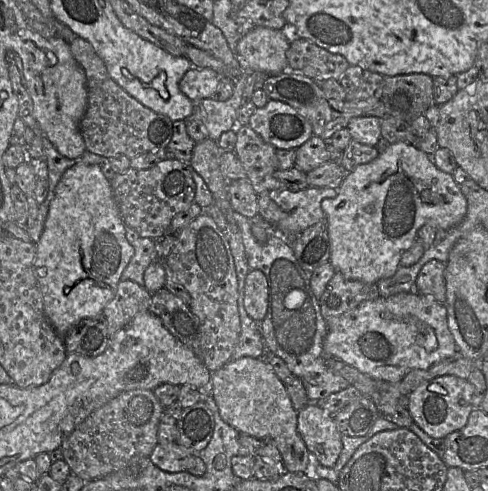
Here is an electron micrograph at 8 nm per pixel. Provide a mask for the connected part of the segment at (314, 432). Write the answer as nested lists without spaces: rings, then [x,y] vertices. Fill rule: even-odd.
[[[310,402],[298,411],[297,429],[310,453],[326,466],[333,467],[342,451],[342,434],[333,416],[317,403]]]

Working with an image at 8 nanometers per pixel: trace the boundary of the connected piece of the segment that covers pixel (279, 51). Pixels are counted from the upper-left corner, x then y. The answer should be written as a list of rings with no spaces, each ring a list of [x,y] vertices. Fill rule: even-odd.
[[[254,27],[237,45],[237,60],[242,69],[249,68],[254,71],[264,72],[268,75],[278,75],[288,68],[287,51],[290,41],[281,30],[266,27]]]

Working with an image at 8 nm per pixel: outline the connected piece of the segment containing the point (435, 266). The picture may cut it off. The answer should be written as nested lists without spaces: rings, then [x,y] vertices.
[[[434,259],[428,261],[417,276],[415,291],[440,303],[445,303],[445,269],[446,265],[442,261]]]

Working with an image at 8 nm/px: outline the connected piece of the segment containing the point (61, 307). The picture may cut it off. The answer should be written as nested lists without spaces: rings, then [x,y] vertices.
[[[77,162],[68,168],[56,185],[53,197],[49,203],[48,214],[44,222],[43,231],[36,243],[36,258],[34,261],[34,272],[42,294],[45,314],[55,332],[63,338],[75,325],[84,319],[97,318],[102,315],[106,304],[115,295],[117,285],[121,281],[121,274],[134,254],[134,248],[128,242],[125,235],[125,224],[113,197],[110,181],[104,176],[100,168],[96,165],[87,165]]]

